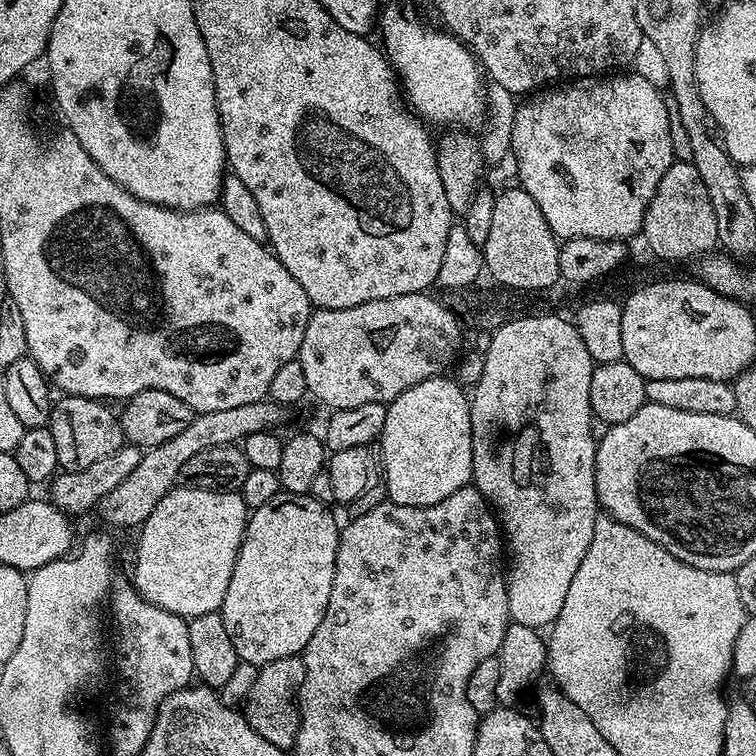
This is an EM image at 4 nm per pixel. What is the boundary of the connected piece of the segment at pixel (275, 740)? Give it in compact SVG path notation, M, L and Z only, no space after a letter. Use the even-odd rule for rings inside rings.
M303 655L290 658L274 658L274 662L259 665L254 687L244 699L242 711L246 722L271 742L273 746L285 750L295 749L298 730L300 729L300 702L298 693L304 681Z

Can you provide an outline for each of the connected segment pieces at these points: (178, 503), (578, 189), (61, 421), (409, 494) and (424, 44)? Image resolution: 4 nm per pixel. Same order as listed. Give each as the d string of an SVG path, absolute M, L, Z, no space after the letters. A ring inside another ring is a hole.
M177 486L150 510L136 548L136 580L152 603L191 618L219 612L244 541L250 509L239 491L219 492Z
M608 74L603 78L576 78L571 82L560 82L555 86L548 86L543 90L531 93L516 105L510 152L513 157L516 155L516 168L520 171L519 183L528 191L530 198L534 198L534 202L538 202L538 210L542 210L542 218L546 218L557 241L563 242L583 236L627 241L628 236L634 235L635 232L637 235L644 227L646 210L650 206L650 198L654 198L654 190L658 190L658 182L662 182L666 170L670 170L670 166L674 162L670 144L670 122L668 121L670 109L661 89L655 88L641 76L620 75L624 74Z
M67 394L61 395L53 403L46 427L50 430L50 434L54 434L54 446L58 449L58 462L63 471L86 470L86 466L102 462L102 458L114 454L114 450L125 444L119 415L108 408L111 407L105 401Z
M447 375L435 376L426 382L418 382L418 386L410 386L398 398L394 398L388 405L386 414L386 426L382 430L378 441L378 452L384 455L384 476L382 482L388 488L387 499L393 504L402 506L434 506L434 502L442 502L442 498L450 498L454 490L462 490L472 484L472 405L467 391L455 379L448 380Z
M388 8L385 12L383 9L378 16L378 33L380 32L381 38L384 39L382 51L397 74L403 99L406 101L407 107L415 112L425 125L468 126L464 124L474 123L486 112L486 86L482 77L482 69L467 44L463 44L447 31L435 32L434 29L427 28L427 26L432 26L425 23L423 19L421 20L407 16L400 8Z

